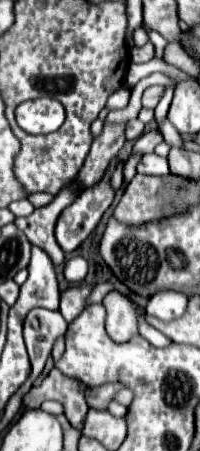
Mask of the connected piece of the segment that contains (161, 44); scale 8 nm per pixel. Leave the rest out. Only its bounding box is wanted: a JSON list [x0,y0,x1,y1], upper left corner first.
[146,28,167,59]

